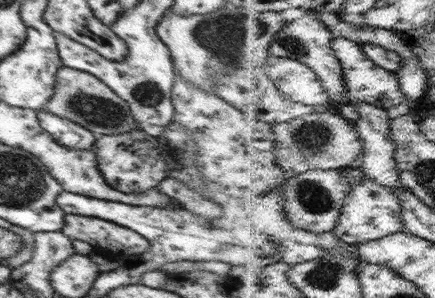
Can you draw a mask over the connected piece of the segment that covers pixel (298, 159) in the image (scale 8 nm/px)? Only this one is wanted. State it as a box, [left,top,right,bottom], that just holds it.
[276,112,365,179]

